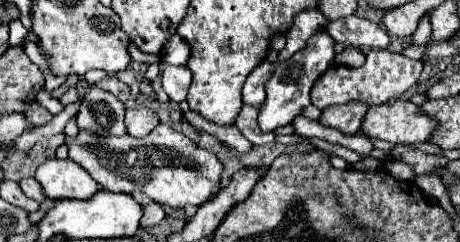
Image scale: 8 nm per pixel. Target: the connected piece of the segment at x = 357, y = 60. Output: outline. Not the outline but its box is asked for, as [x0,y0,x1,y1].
[336,49,364,67]

